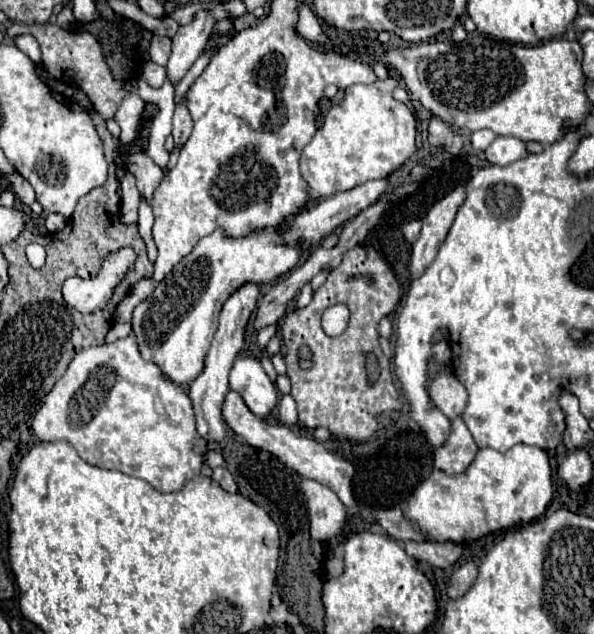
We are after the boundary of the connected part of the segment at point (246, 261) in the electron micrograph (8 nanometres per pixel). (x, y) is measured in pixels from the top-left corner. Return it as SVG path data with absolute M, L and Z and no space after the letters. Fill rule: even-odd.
M280 228L256 230L240 240L226 238L222 234L222 230L216 230L214 234L202 238L198 242L198 246L172 268L172 276L166 276L154 288L154 292L134 308L130 324L132 324L132 334L136 336L136 342L138 342L138 350L144 356L144 360L152 360L154 364L158 364L158 368L174 384L190 386L202 374L204 358L206 358L210 342L214 338L214 332L218 328L218 314L220 314L226 298L246 282L256 282L256 284L274 282L280 274L286 274L290 268L294 268L298 264L302 250L284 246L280 242L278 230Z

